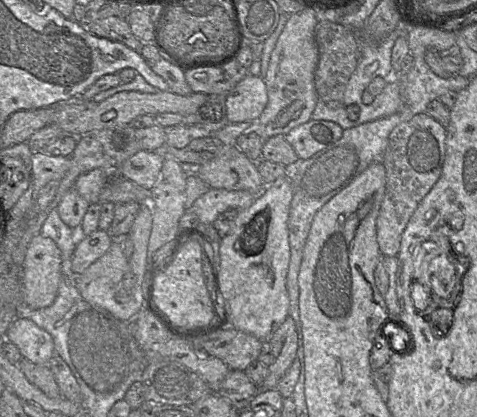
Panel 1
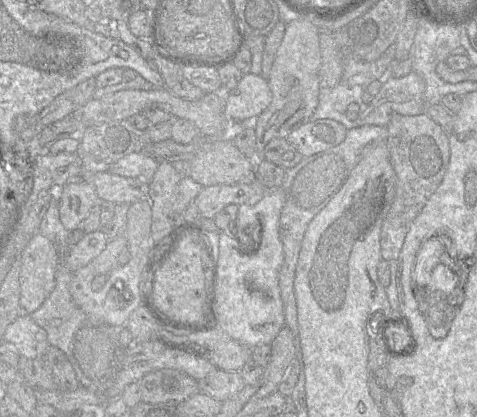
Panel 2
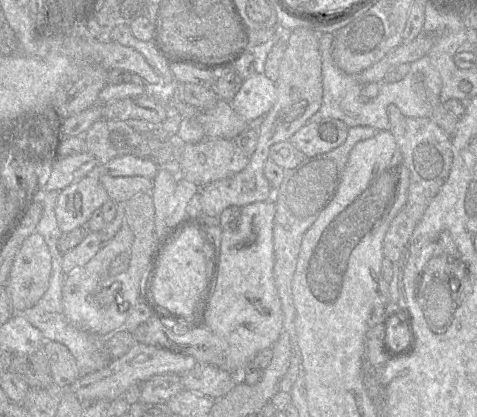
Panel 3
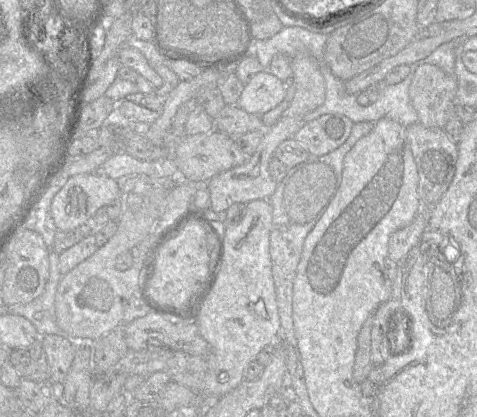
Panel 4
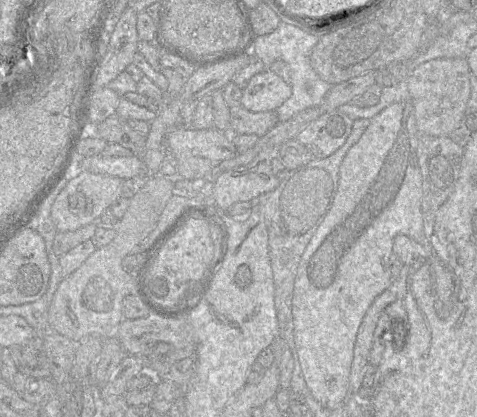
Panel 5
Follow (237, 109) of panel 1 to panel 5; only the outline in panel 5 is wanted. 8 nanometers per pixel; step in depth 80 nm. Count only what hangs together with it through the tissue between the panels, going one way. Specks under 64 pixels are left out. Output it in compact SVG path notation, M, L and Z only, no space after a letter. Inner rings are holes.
M266 69L254 75L243 89L241 106L251 112L275 111L291 94L291 85Z

